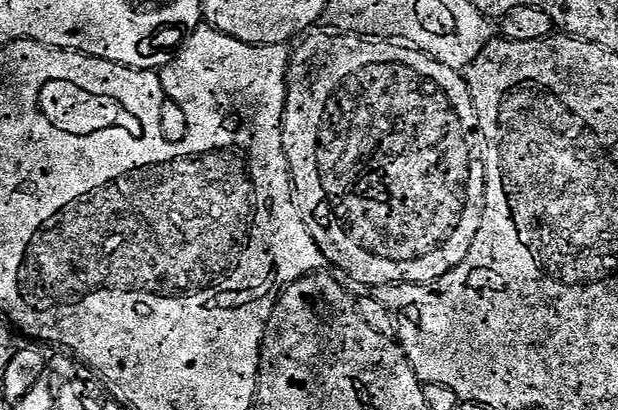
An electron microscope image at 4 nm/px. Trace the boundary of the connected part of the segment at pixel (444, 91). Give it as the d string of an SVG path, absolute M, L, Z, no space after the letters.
M349 25L332 26L318 26L310 30L292 48L294 51L290 55L286 54L283 59L281 148L289 166L289 188L293 190L293 200L299 209L299 217L303 217L307 233L311 233L311 241L318 256L354 284L366 283L374 289L395 283L428 285L451 273L451 269L455 269L459 261L467 257L475 241L475 233L479 233L479 221L483 221L487 159L484 154L473 155L473 143L468 139L469 131L476 127L478 130L479 127L477 98L464 70L458 69L452 63L446 63L420 45L409 41L394 41L389 37L374 37L364 31L355 31Z

